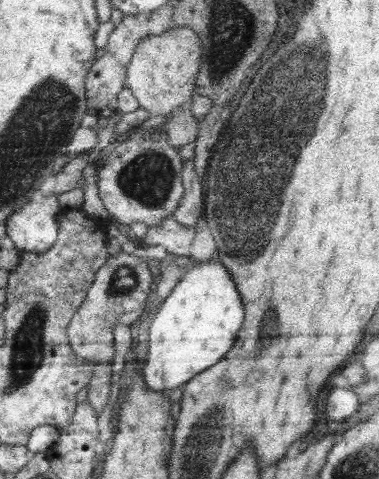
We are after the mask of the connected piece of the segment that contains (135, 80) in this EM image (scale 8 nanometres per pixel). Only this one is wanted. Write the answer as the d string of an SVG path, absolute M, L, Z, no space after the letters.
M174 26L160 36L145 36L136 45L134 54L127 64L126 86L133 92L139 105L151 113L152 116L168 114L175 108L189 104L191 98L196 94L196 79L200 70L202 55L200 37L191 28Z

